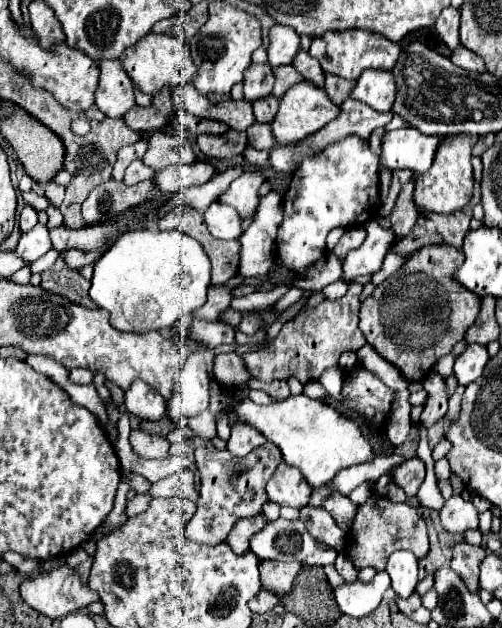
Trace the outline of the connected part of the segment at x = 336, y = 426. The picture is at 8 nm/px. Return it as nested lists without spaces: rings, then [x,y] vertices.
[[[212,384],[208,408],[216,418],[218,414],[226,414],[230,426],[236,426],[242,422],[256,428],[268,442],[278,446],[282,460],[288,466],[298,468],[304,480],[314,488],[332,480],[338,470],[354,466],[354,464],[362,464],[374,458],[368,438],[352,420],[348,420],[344,414],[340,416],[338,410],[326,406],[324,402],[312,400],[304,394],[290,396],[282,402],[272,402],[268,406],[260,406],[248,398],[246,386],[228,388],[228,386]]]

